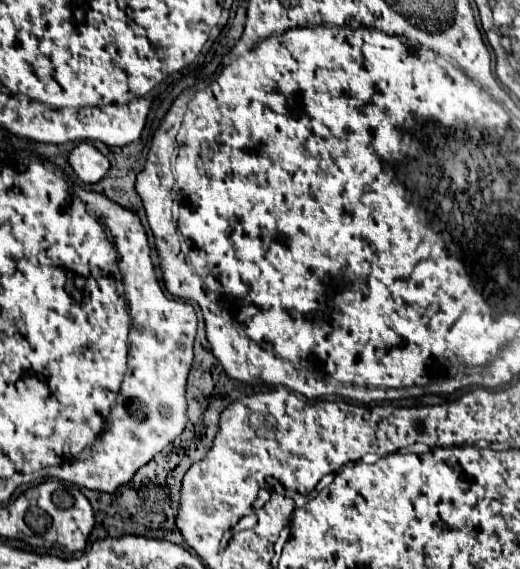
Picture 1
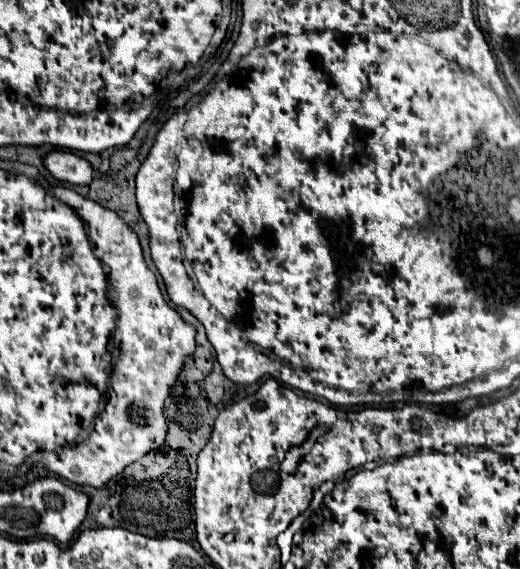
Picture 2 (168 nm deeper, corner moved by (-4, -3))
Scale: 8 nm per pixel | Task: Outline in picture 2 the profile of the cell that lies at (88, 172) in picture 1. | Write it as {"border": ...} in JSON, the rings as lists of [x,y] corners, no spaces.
{"border":[[[52,150],[44,156],[44,166],[60,182],[90,184],[92,180],[92,166],[72,152]]]}

